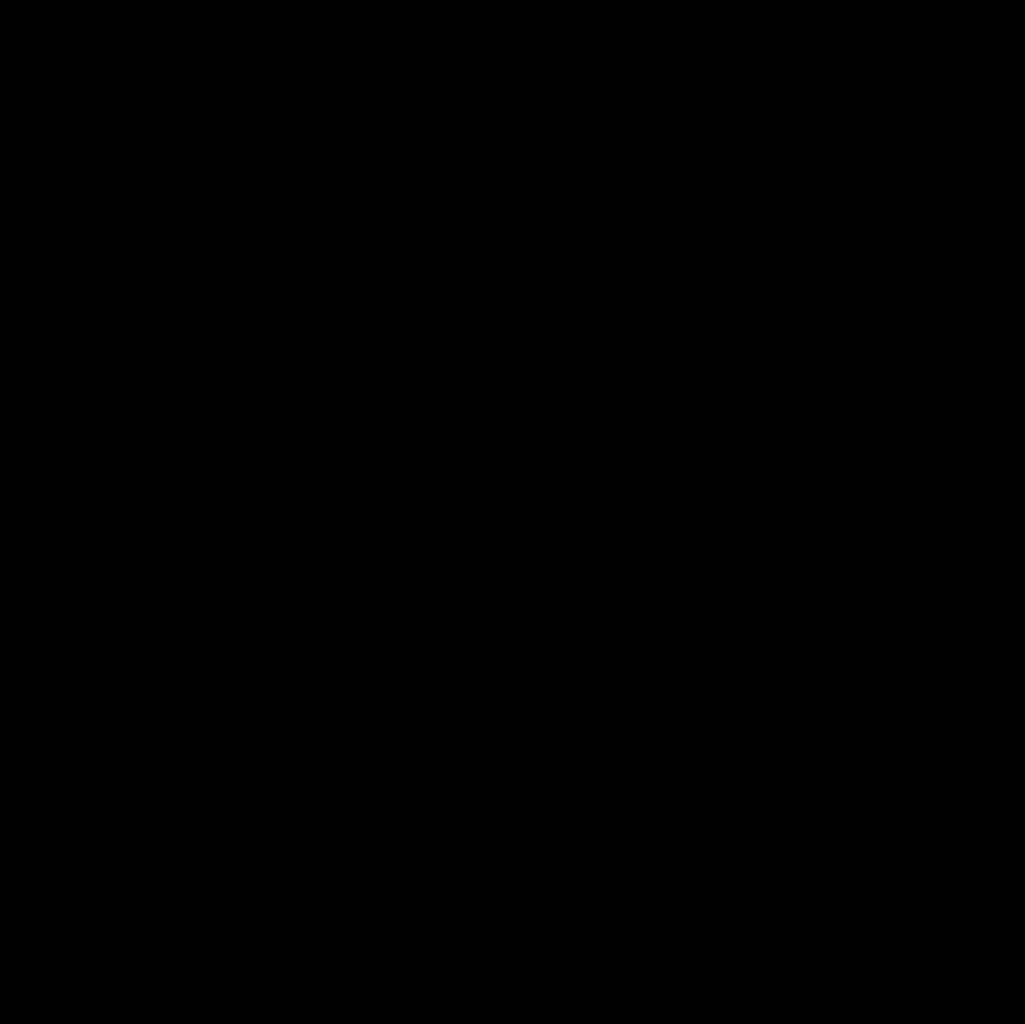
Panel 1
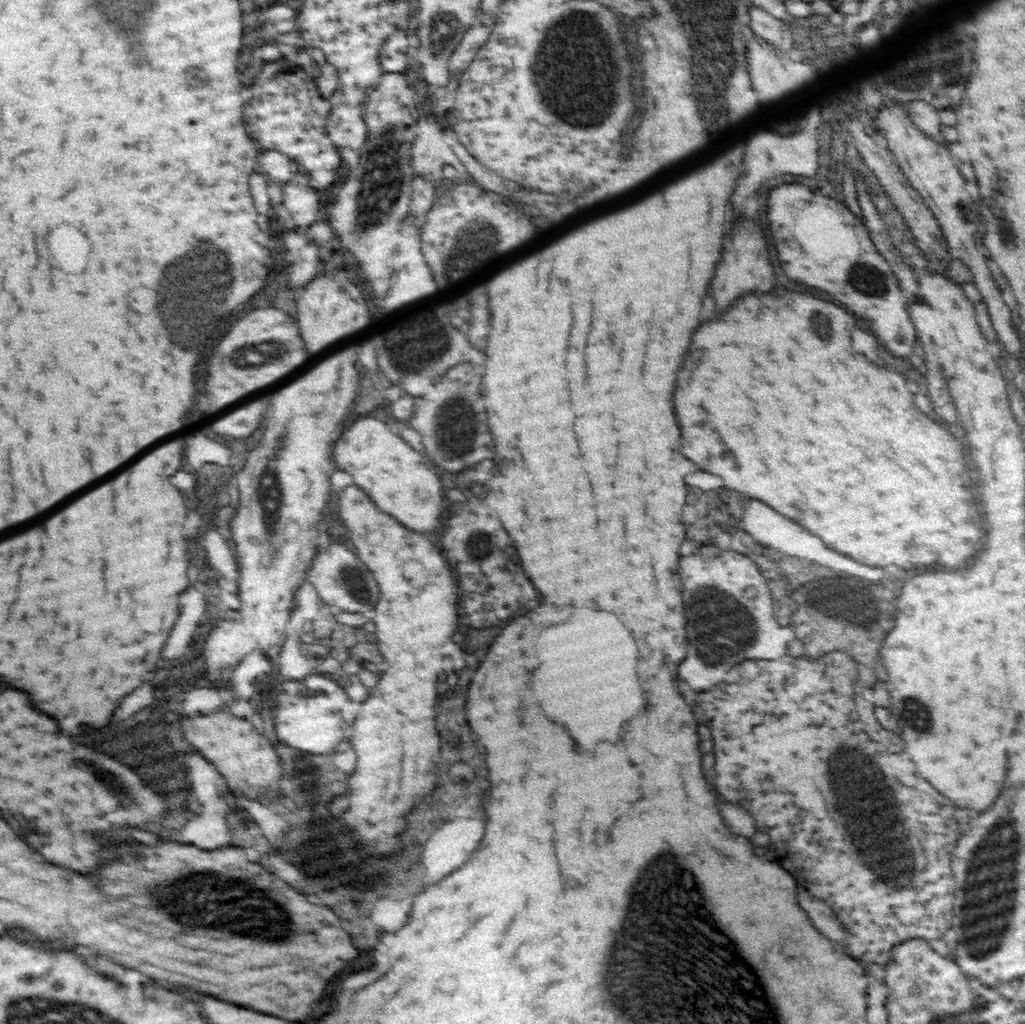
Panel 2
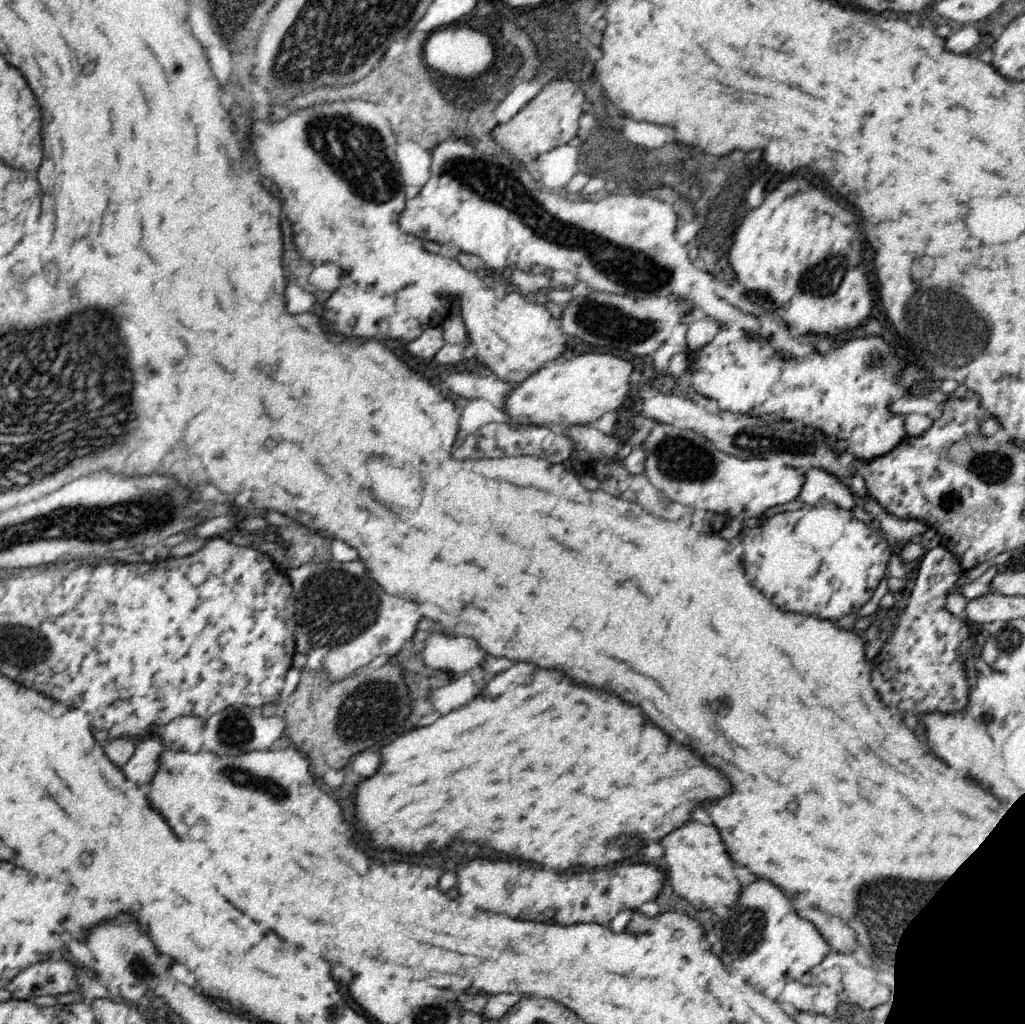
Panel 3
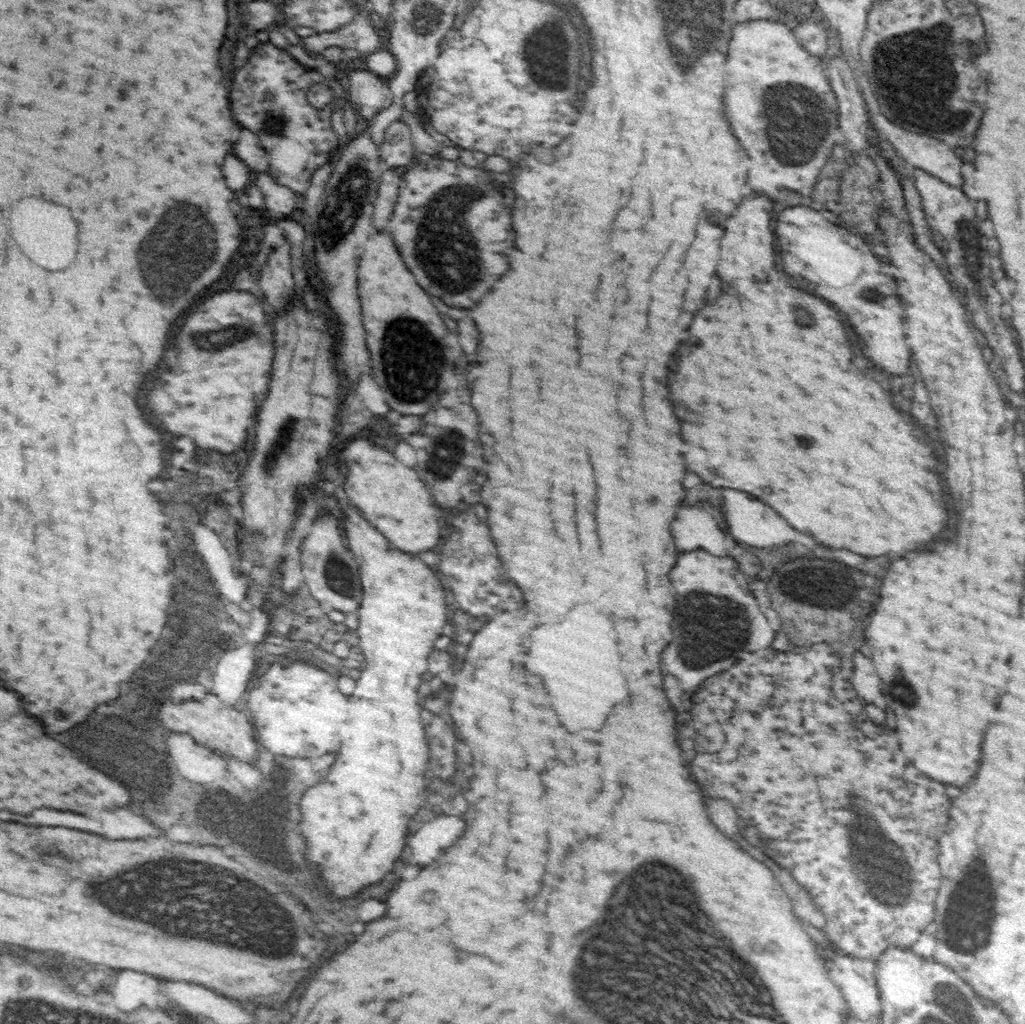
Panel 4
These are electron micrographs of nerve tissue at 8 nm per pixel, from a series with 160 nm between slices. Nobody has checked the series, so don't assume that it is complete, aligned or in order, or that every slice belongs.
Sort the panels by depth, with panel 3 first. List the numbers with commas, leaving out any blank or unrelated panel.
3, 4, 2

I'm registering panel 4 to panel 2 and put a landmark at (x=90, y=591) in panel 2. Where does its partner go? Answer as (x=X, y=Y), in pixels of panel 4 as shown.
(x=100, y=609)

